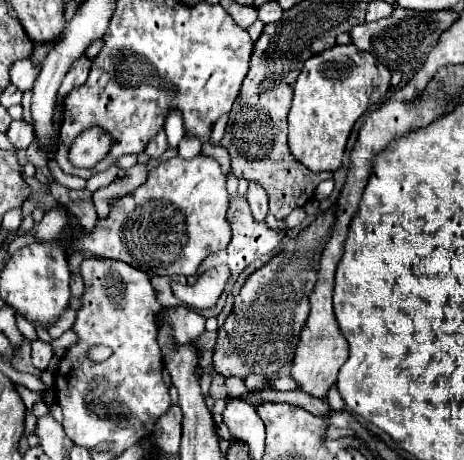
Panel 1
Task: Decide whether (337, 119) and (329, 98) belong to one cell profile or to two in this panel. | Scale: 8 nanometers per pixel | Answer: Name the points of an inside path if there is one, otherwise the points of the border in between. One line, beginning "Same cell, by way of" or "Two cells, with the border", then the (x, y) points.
Same cell, by way of (335, 109)

